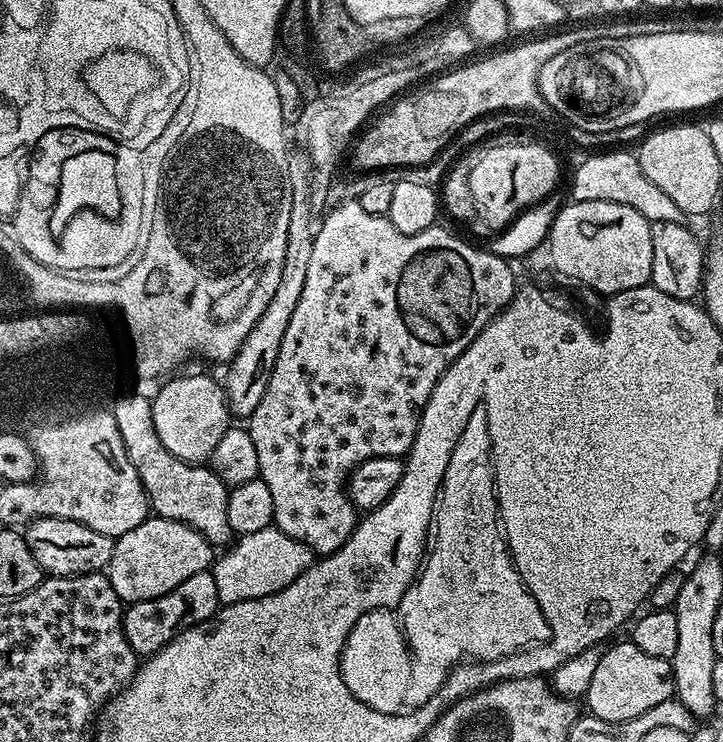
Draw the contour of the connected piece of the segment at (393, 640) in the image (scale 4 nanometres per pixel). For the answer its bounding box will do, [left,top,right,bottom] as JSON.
[340,608,418,714]

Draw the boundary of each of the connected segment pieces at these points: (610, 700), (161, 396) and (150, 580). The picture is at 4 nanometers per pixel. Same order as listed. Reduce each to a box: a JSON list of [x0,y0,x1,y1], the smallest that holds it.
[[586,642,676,724],[151,376,230,465],[106,515,214,605]]

